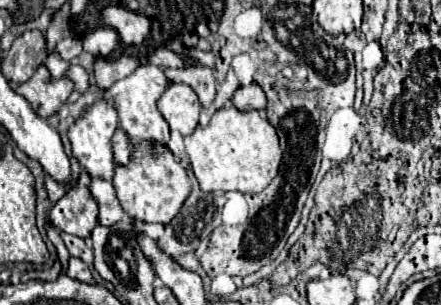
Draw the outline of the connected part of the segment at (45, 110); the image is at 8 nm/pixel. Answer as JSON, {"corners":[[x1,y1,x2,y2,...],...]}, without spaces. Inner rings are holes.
{"corners":[[41,65,33,77,21,85,17,85,17,93,23,95,29,105,35,109,39,117,49,117,59,111,59,107,67,101,73,91,73,81,67,77,53,79,45,65]]}

